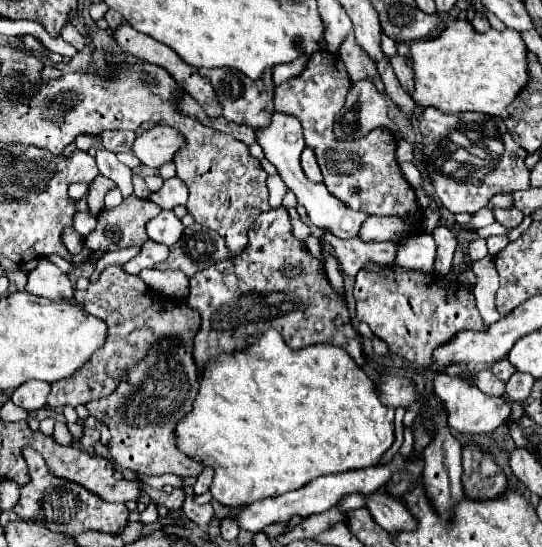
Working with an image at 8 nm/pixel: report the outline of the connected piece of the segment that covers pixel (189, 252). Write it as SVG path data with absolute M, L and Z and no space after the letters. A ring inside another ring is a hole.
M193 224L193 226L185 228L179 242L171 246L169 258L163 264L159 264L157 268L181 270L191 278L195 272L205 270L211 264L217 264L223 260L233 260L233 258L235 256L229 252L225 238L217 236L217 232L213 232L201 224Z

